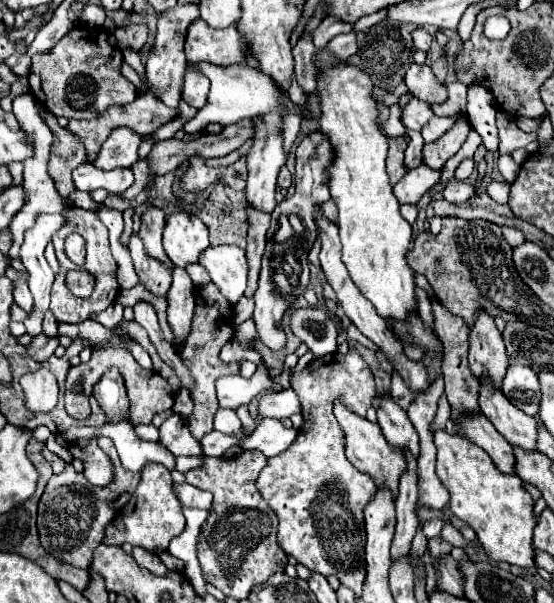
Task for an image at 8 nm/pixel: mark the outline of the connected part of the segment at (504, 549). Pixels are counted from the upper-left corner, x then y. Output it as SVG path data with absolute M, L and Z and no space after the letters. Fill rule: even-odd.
M436 431L434 443L438 447L436 475L450 491L450 509L452 513L466 521L478 535L484 551L494 561L506 561L520 567L534 565L534 547L532 547L532 497L524 489L524 481L518 475L506 475L494 467L492 459L478 445L462 439L462 435Z

